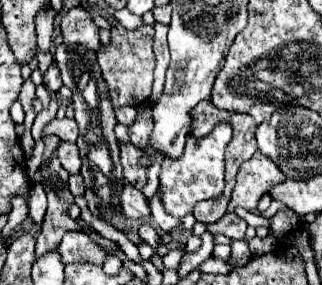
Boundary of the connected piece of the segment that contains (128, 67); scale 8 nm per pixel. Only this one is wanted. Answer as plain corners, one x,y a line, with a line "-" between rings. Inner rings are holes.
113,23
111,41
109,45
103,45
103,49
97,51
97,63
109,87
109,97
113,107
121,107
121,105
139,107
141,103
145,103
151,95
153,67
155,67
153,25
139,25
135,31
129,31
121,23

